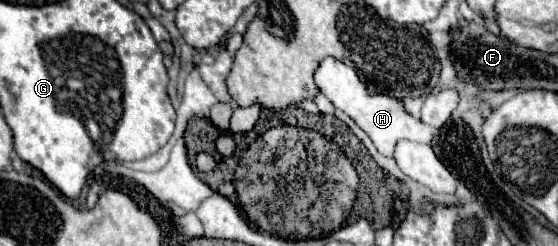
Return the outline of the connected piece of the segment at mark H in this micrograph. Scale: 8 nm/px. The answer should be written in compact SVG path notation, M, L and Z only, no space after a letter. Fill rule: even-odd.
M325 58L321 62L321 66L315 72L315 84L339 110L343 110L351 120L357 122L357 126L373 140L375 148L383 156L393 156L395 144L399 140L413 140L419 144L429 144L433 138L431 126L409 116L403 110L403 102L393 100L391 96L385 96L385 94L369 94L367 84L359 80L357 72L335 58Z

